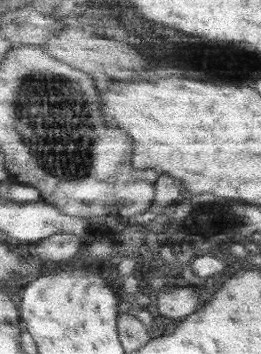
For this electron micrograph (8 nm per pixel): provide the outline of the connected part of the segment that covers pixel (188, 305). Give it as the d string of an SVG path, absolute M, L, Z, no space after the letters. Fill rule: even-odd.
M192 286L168 288L158 293L157 308L161 315L179 323L184 317L188 317L196 311L200 302L198 291Z

